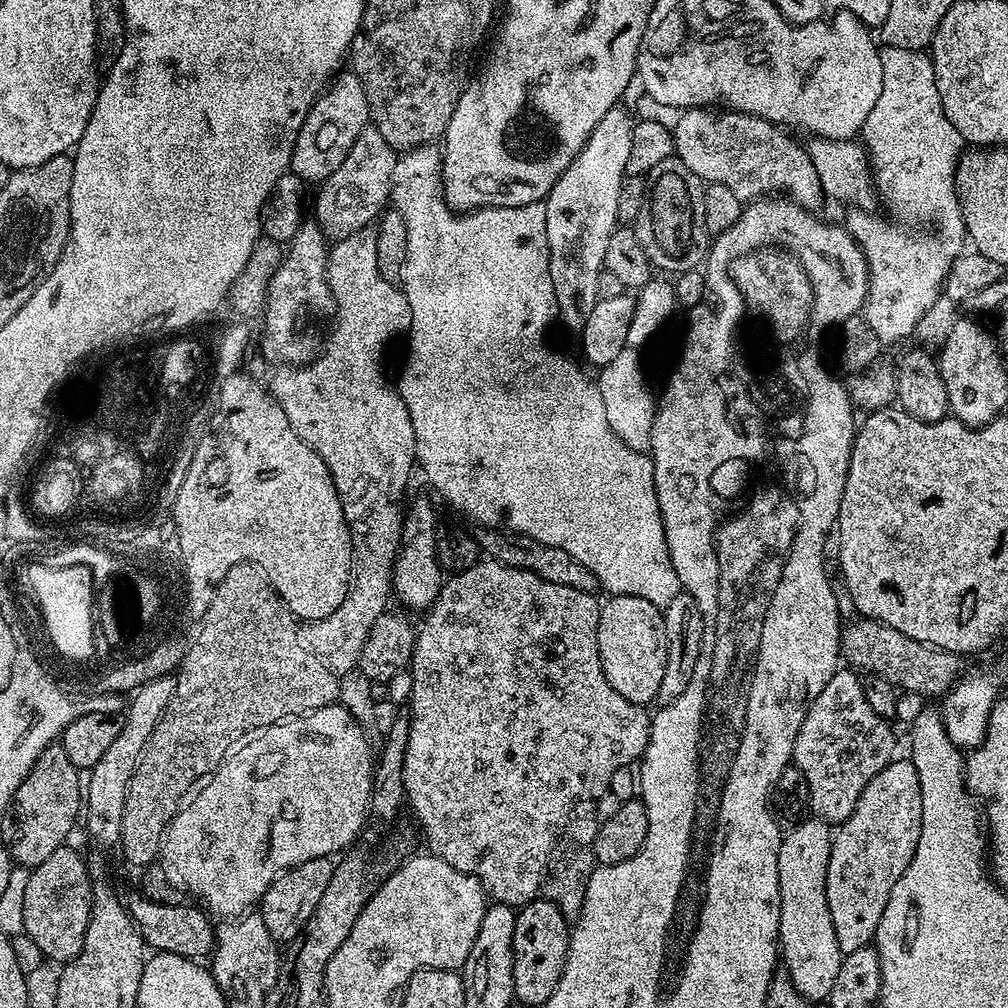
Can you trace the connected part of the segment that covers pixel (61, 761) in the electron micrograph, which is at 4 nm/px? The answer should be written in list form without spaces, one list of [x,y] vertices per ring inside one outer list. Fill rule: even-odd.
[[[63,743],[52,744],[34,762],[24,781],[18,786],[10,805],[11,815],[16,815],[12,824],[12,844],[10,855],[17,865],[29,870],[46,862],[54,850],[65,847],[72,827],[82,816],[82,776],[81,769],[70,762]]]

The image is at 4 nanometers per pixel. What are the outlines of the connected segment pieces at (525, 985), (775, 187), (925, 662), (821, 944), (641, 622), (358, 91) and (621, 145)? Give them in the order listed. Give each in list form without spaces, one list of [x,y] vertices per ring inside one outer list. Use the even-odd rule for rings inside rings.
[[[532,900],[516,913],[514,928],[514,997],[524,1004],[542,1006],[554,994],[568,961],[570,921],[549,900]]]
[[[711,107],[689,108],[682,111],[674,129],[674,152],[701,180],[727,186],[738,194],[741,202],[786,193],[787,199],[798,206],[819,209],[826,197],[822,182],[818,180],[818,170],[814,170],[814,162],[810,162],[807,147],[791,140],[787,134],[781,125],[744,112],[713,110]]]
[[[856,620],[841,629],[841,657],[849,667],[866,674],[882,676],[897,689],[920,693],[925,698],[943,697],[961,677],[963,657],[959,653],[918,642],[876,620]]]
[[[805,818],[798,826],[787,829],[781,835],[780,849],[778,850],[778,890],[780,891],[780,943],[778,945],[778,956],[782,961],[783,971],[787,972],[788,979],[796,987],[798,994],[805,996],[809,1002],[816,1002],[816,1000],[820,1000],[820,1002],[827,1001],[830,990],[834,986],[834,978],[838,978],[838,970],[840,969],[840,961],[842,959],[838,938],[834,934],[834,918],[830,918],[830,902],[826,898],[826,874],[830,866],[833,839],[833,829],[825,821],[819,818]]]
[[[609,595],[607,599],[601,603],[598,618],[598,654],[602,662],[602,674],[606,674],[606,682],[610,682],[610,686],[618,690],[622,698],[641,706],[648,706],[648,703],[651,705],[658,694],[658,686],[662,686],[662,674],[666,674],[668,661],[663,611],[646,602],[646,598]]]
[[[341,71],[327,85],[326,90],[317,96],[312,109],[308,111],[302,122],[302,130],[298,130],[298,138],[292,147],[291,171],[302,177],[305,182],[328,180],[330,174],[334,174],[334,170],[342,166],[346,154],[350,154],[350,146],[354,146],[354,138],[358,138],[358,134],[362,134],[362,130],[369,127],[366,90],[362,90],[362,82],[355,72],[344,71]]]
[[[617,106],[609,110],[606,118],[602,118],[602,122],[598,122],[598,126],[594,126],[583,150],[577,154],[574,162],[570,162],[570,166],[561,174],[558,182],[554,182],[554,186],[543,201],[546,206],[546,238],[550,254],[550,278],[554,282],[557,301],[564,303],[565,300],[568,304],[581,304],[581,309],[587,310],[598,299],[596,280],[601,274],[602,265],[610,255],[612,233],[618,228],[616,215],[618,214],[619,194],[626,177],[624,167],[630,164],[634,156],[633,123],[634,116],[631,116],[624,106]]]

